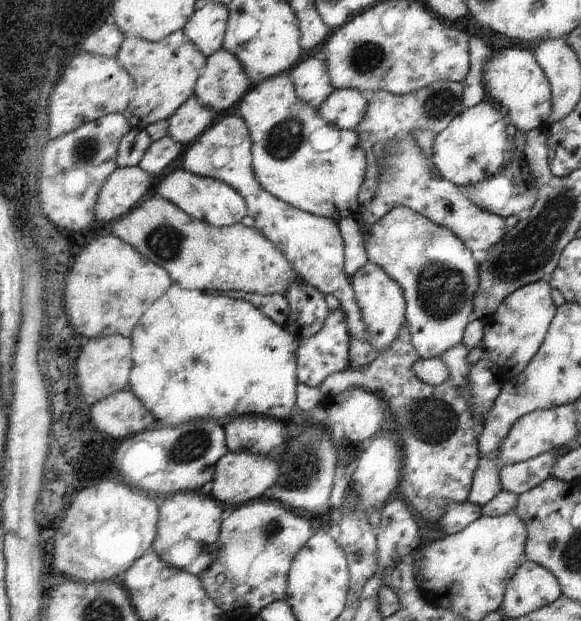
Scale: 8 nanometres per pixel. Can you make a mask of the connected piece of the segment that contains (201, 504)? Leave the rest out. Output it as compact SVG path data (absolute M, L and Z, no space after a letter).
M193 491L180 492L166 498L160 507L157 534L151 550L156 552L165 564L200 578L200 574L218 558L218 552L220 552L218 536L220 536L220 526L222 526L222 520L227 511L223 503L211 495L203 496Z

